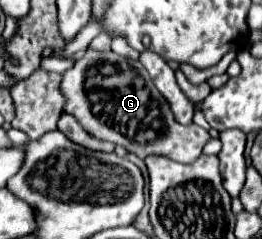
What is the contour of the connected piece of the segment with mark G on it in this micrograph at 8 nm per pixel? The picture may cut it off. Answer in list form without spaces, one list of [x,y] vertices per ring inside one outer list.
[[[87,49],[83,59],[75,61],[73,69],[63,73],[61,91],[65,91],[65,113],[73,115],[89,135],[113,141],[141,159],[147,155],[165,155],[179,163],[193,163],[211,139],[211,135],[195,123],[177,123],[169,103],[157,91],[145,67],[113,51]]]

